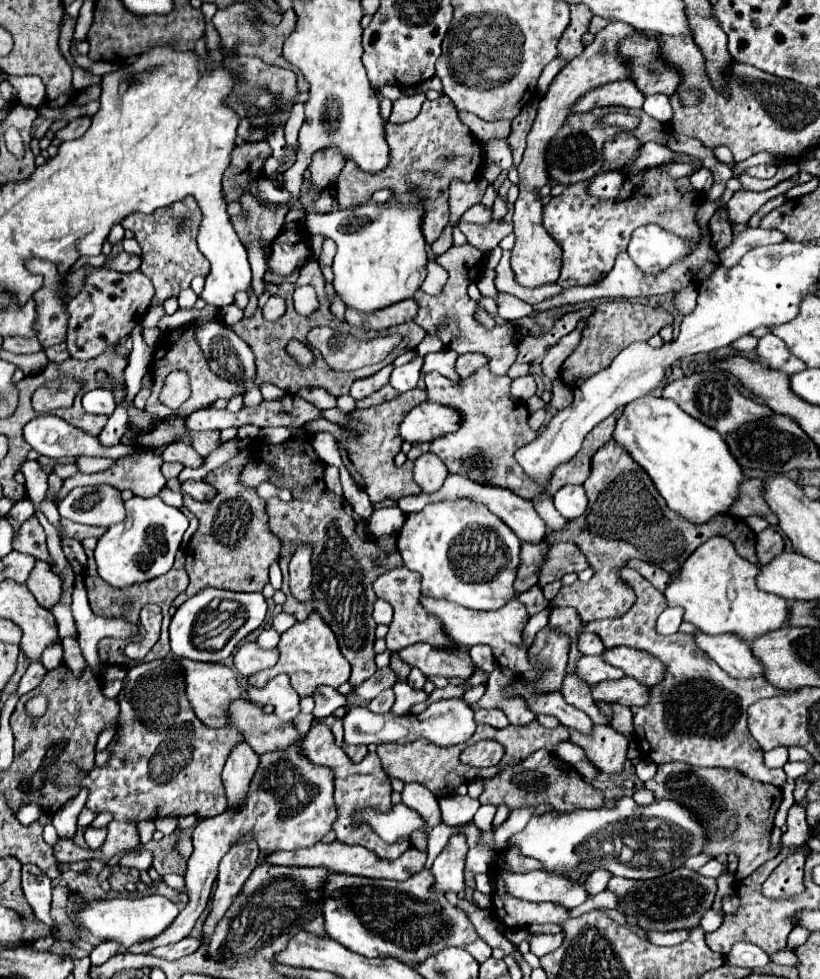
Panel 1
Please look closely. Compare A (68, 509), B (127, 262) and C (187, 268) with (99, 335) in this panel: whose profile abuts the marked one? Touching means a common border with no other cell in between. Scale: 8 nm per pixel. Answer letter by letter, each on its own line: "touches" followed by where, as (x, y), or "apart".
A: apart
B: touches (119, 272)
C: touches (151, 284)

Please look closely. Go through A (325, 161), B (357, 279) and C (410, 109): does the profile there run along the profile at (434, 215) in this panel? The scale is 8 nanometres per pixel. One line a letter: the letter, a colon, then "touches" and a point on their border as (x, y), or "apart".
A: touches (339, 173)
B: touches (424, 209)
C: touches (408, 120)

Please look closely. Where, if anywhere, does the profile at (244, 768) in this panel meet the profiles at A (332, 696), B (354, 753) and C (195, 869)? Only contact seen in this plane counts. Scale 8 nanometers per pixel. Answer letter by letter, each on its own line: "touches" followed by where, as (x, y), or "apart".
A: apart
B: apart
C: touches (248, 787)

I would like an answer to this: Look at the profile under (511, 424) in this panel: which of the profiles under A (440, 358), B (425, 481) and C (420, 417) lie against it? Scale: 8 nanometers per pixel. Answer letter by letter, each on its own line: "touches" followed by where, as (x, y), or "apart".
A: touches (441, 374)
B: touches (441, 460)
C: touches (452, 409)

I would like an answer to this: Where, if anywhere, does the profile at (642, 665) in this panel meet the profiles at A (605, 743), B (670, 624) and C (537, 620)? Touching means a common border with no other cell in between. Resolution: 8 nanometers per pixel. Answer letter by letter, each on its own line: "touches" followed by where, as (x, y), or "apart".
A: apart
B: apart
C: apart

